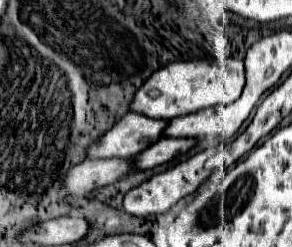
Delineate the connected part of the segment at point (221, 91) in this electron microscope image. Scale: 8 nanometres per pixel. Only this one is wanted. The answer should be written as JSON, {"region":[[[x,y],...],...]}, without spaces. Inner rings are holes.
{"region":[[[237,58],[219,60],[189,60],[189,62],[171,62],[157,70],[135,94],[131,102],[131,112],[145,114],[149,118],[171,120],[175,116],[185,116],[209,106],[231,104],[239,98],[245,86],[245,64]]]}

